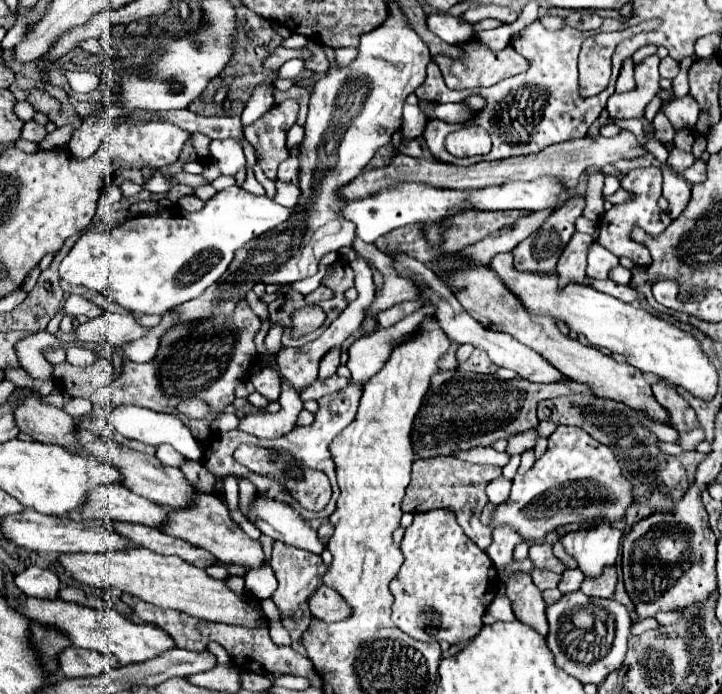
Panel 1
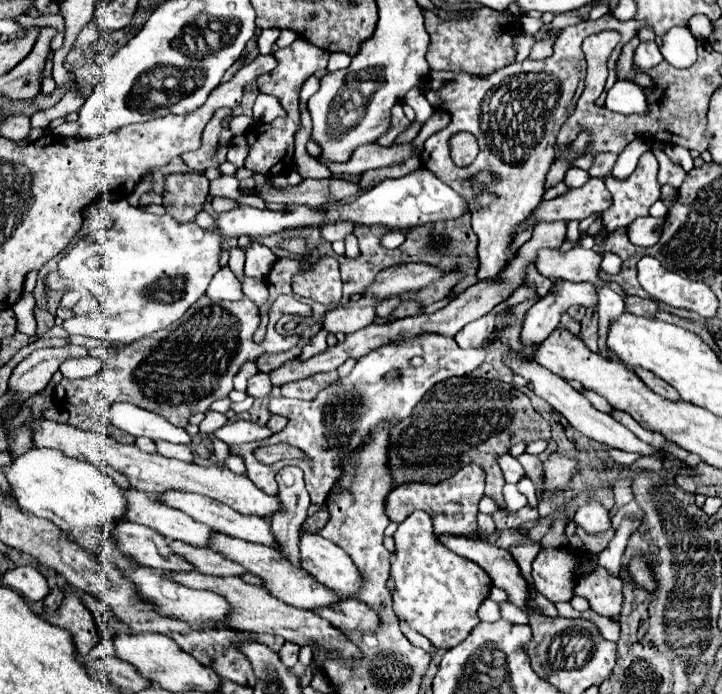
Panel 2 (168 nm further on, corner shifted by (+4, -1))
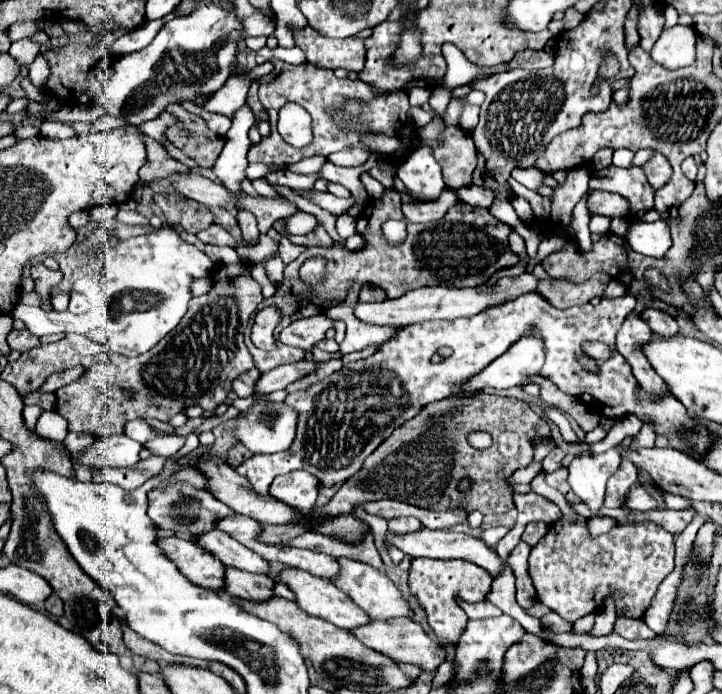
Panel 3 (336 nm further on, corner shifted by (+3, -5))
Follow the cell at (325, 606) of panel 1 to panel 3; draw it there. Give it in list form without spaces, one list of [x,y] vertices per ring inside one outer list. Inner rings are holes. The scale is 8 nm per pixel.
[[[394,618],[394,620],[372,620],[370,624],[364,624],[362,628],[352,628],[350,634],[358,636],[358,640],[362,640],[362,644],[366,644],[368,648],[374,648],[386,656],[390,656],[396,662],[410,662],[410,664],[418,664],[422,666],[422,670],[432,672],[436,670],[442,662],[444,662],[444,650],[440,642],[432,642],[426,632],[412,622],[410,618],[402,620],[402,618]]]

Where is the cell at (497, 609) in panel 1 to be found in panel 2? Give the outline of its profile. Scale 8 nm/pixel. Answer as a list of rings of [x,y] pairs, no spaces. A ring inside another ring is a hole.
[[[501,604],[501,616],[513,624],[529,624],[529,610],[523,610],[519,606],[513,606],[513,604]]]

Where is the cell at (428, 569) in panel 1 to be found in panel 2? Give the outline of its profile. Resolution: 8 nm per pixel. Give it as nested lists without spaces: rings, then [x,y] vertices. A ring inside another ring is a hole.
[[[417,510],[417,512],[409,514],[399,524],[393,538],[395,538],[395,546],[397,546],[395,558],[391,562],[391,578],[395,580],[395,588],[397,588],[397,592],[393,594],[393,610],[395,610],[395,614],[399,618],[403,618],[419,634],[429,638],[435,648],[447,650],[447,648],[457,646],[479,624],[477,608],[489,596],[489,590],[491,590],[489,574],[481,566],[477,566],[475,562],[449,552],[443,544],[437,544],[437,538],[433,536],[431,516],[427,512]]]

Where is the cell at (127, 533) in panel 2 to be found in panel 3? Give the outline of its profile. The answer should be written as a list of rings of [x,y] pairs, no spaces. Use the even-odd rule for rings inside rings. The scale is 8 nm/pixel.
[[[170,536],[158,538],[158,546],[170,556],[178,570],[202,588],[222,590],[224,588],[224,564],[210,556],[206,550],[196,546],[192,540]]]

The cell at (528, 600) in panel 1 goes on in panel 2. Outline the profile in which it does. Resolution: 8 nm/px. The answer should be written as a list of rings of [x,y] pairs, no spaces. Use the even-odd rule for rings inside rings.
[[[439,534],[437,540],[451,552],[481,564],[481,568],[485,568],[485,572],[491,576],[493,584],[507,592],[511,604],[521,606],[521,608],[525,606],[525,600],[527,600],[525,578],[517,570],[517,564],[513,562],[507,550],[497,548],[489,540],[471,538],[471,536]]]

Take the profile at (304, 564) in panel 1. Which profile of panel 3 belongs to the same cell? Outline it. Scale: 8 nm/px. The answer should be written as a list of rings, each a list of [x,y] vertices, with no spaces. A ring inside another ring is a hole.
[[[304,470],[278,476],[270,486],[270,496],[298,512],[308,512],[314,508],[318,496],[318,478]]]

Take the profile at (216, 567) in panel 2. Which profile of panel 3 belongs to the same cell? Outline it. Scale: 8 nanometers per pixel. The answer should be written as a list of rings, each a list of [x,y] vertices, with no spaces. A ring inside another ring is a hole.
[[[226,568],[226,586],[224,590],[232,596],[246,600],[266,600],[272,596],[274,580],[262,574],[242,572],[238,568]]]

